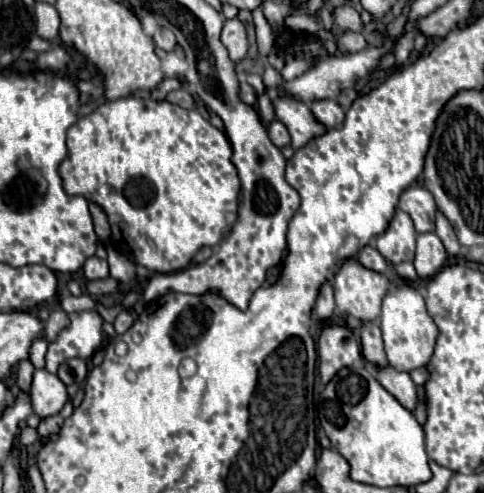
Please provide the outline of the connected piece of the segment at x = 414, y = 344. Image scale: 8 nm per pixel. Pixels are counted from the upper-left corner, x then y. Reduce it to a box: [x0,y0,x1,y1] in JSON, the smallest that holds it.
[380,282,438,372]

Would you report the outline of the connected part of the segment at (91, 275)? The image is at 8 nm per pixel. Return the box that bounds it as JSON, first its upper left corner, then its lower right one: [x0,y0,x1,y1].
[84,256,108,280]

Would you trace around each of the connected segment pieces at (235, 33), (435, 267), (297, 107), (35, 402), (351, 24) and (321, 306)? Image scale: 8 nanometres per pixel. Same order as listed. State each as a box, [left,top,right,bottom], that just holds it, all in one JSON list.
[[222,18,248,62],[414,232,448,278],[274,100,326,150],[30,370,68,418],[334,6,364,32],[316,282,334,318]]

